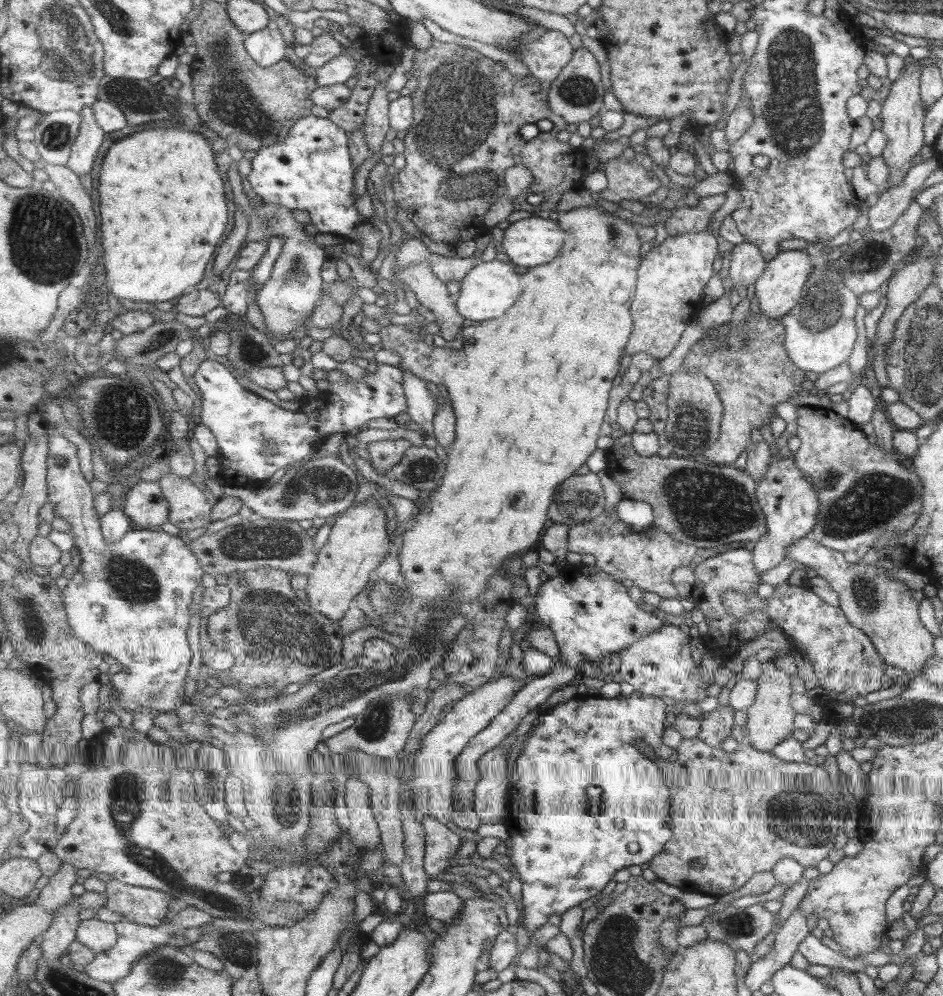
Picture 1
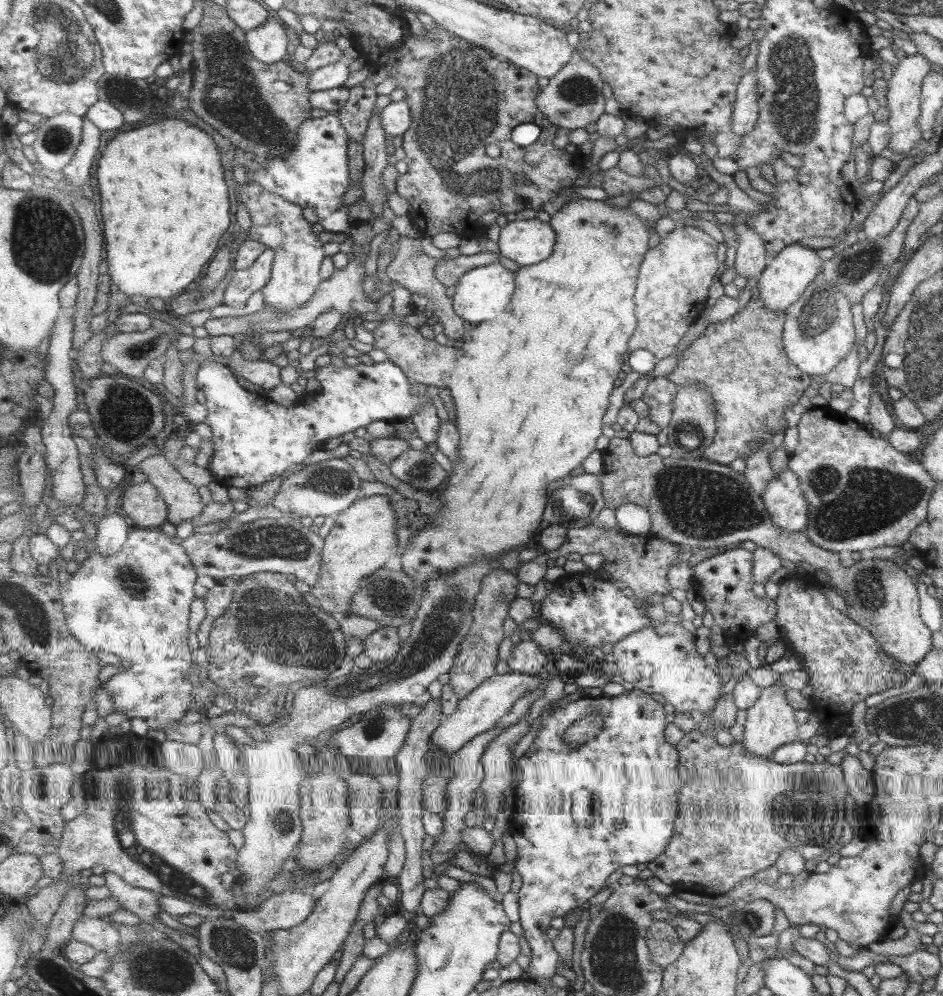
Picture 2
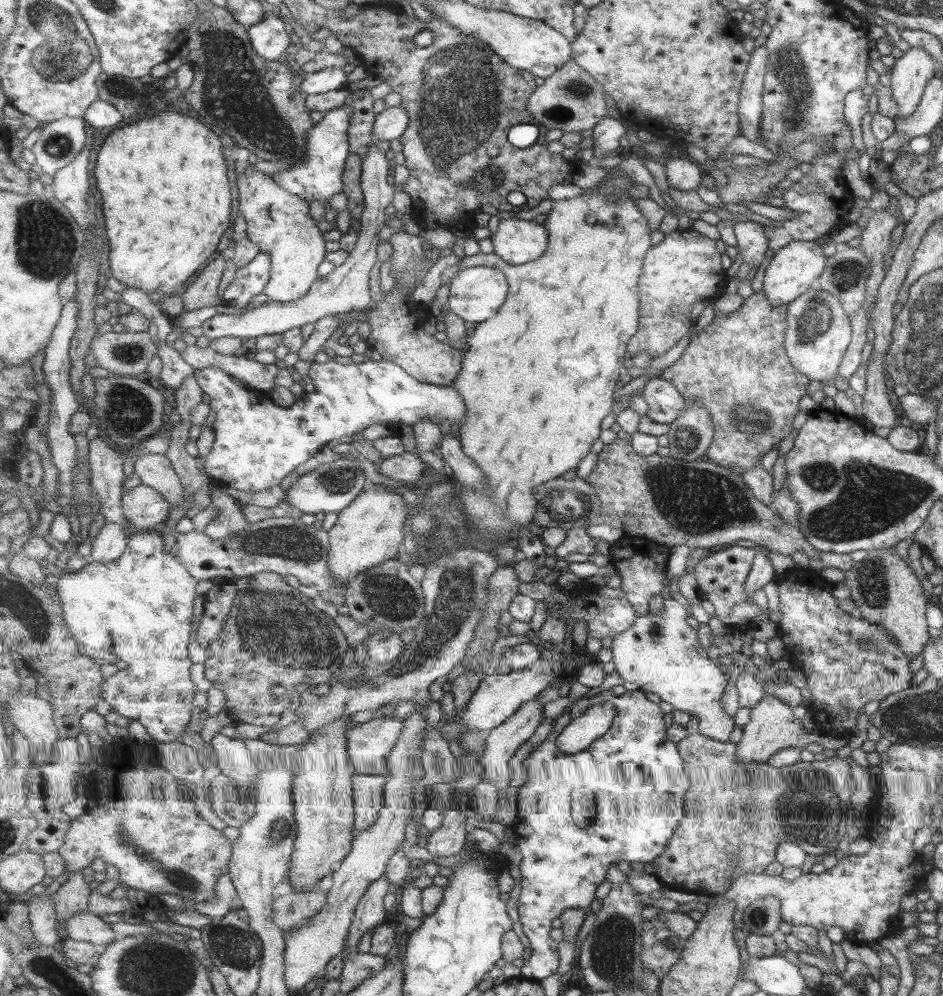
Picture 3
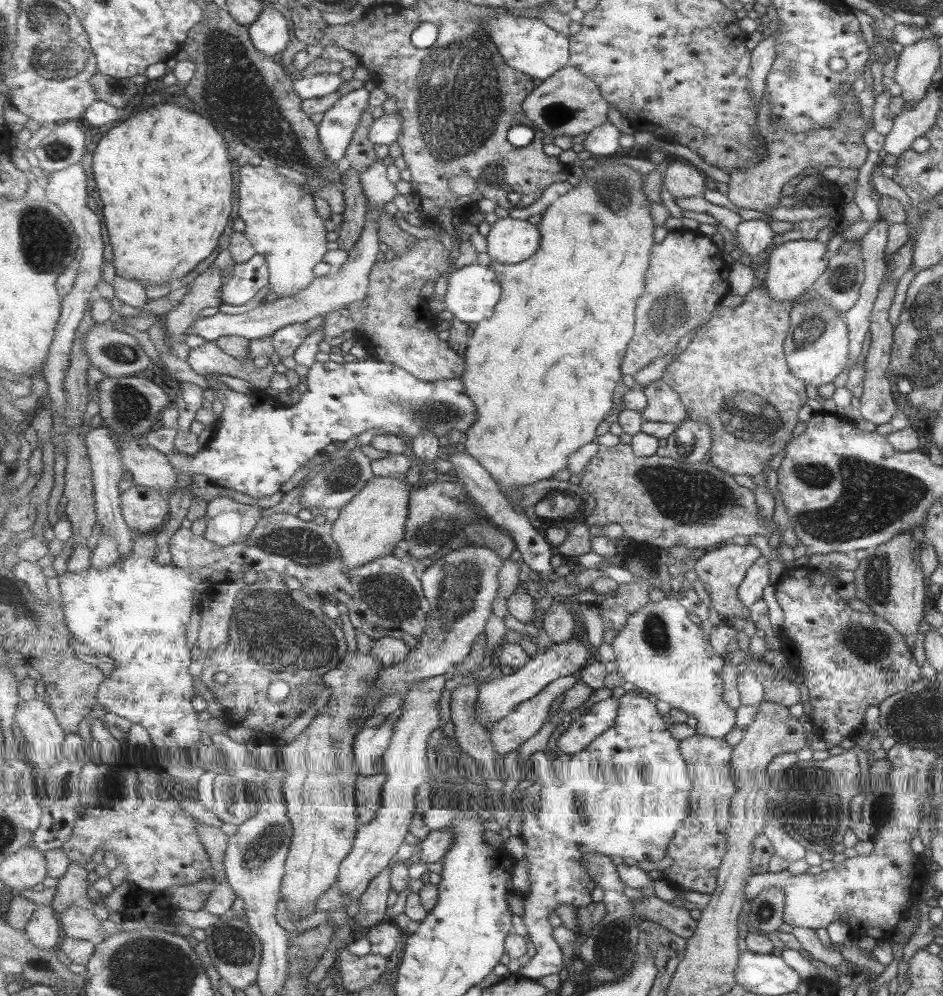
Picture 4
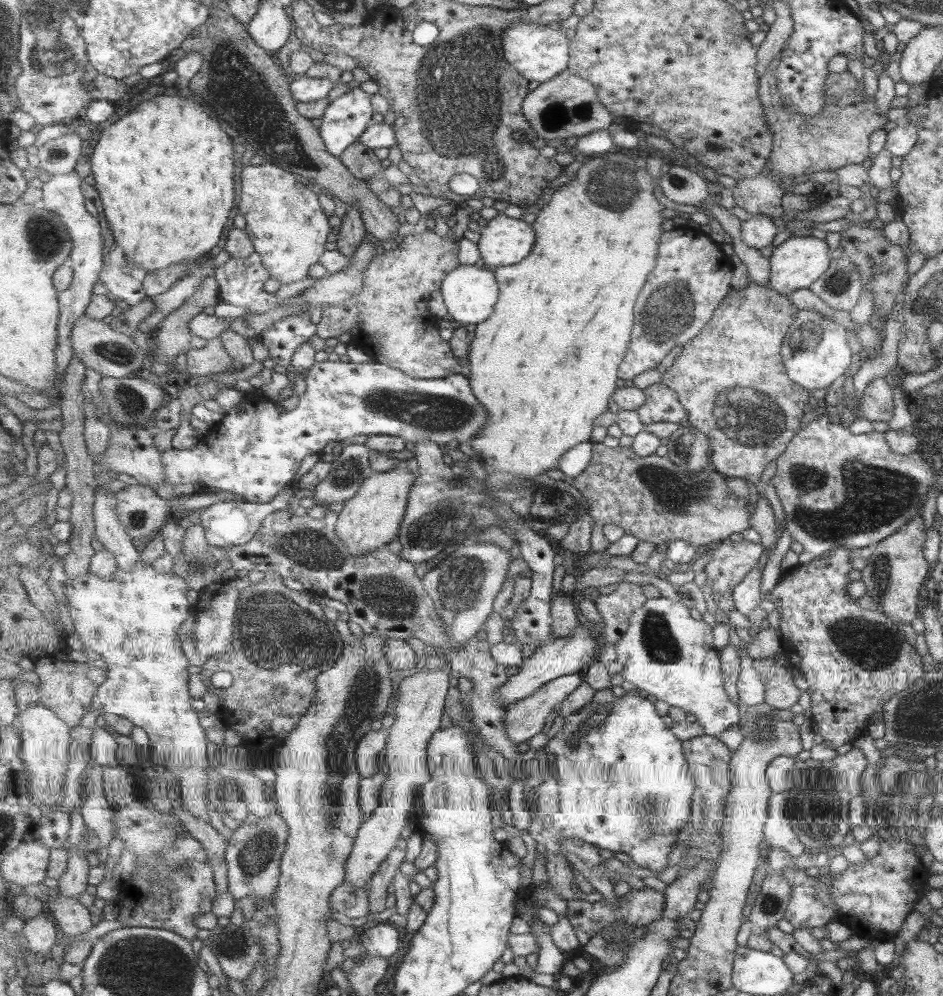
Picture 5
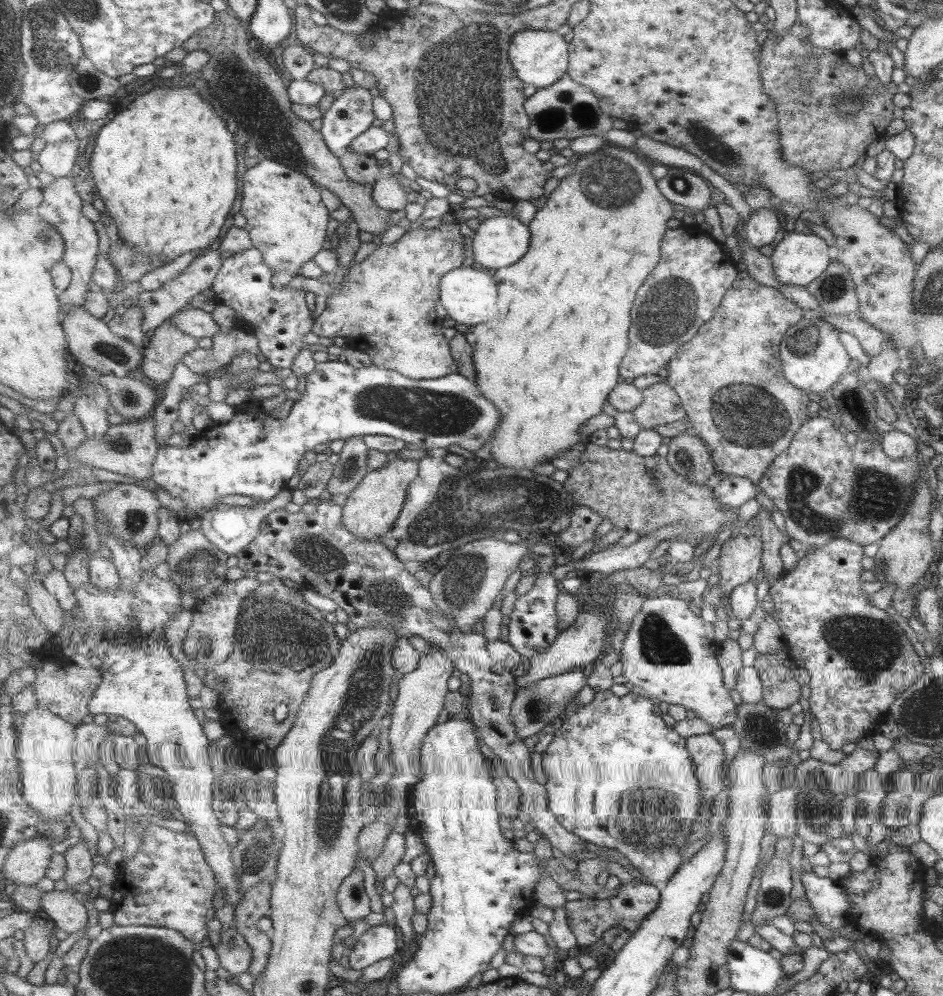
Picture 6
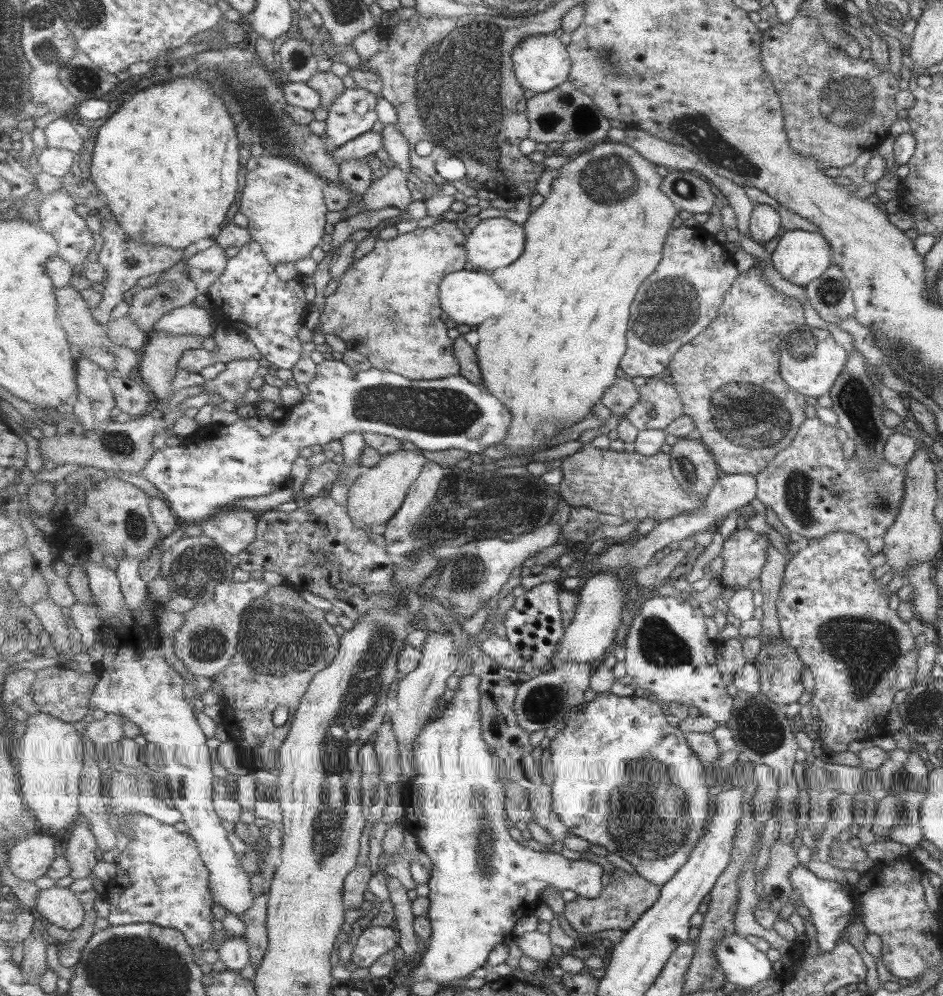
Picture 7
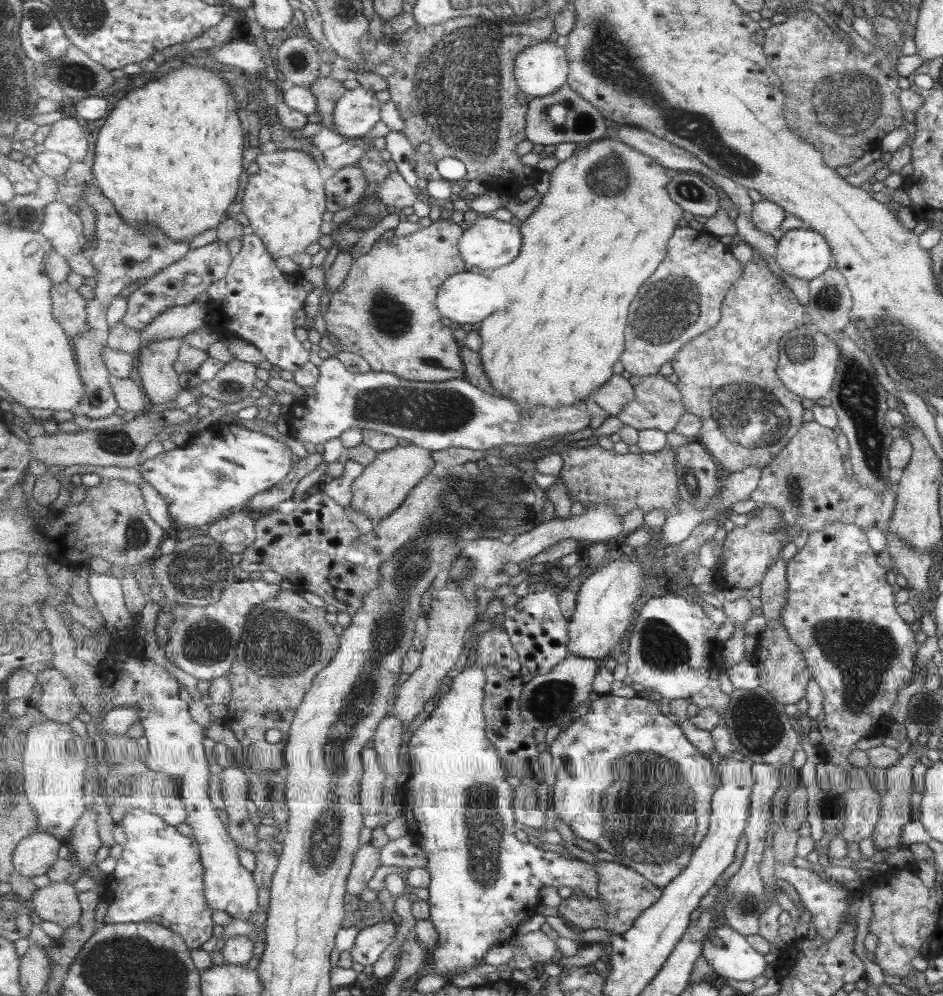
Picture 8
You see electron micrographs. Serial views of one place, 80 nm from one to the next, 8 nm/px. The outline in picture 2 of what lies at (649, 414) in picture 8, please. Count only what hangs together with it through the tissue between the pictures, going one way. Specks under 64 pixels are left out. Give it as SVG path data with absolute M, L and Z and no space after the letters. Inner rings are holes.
M669 377L652 378L641 398L650 408L650 419L663 430L670 426L675 408L673 400L677 396L677 384Z

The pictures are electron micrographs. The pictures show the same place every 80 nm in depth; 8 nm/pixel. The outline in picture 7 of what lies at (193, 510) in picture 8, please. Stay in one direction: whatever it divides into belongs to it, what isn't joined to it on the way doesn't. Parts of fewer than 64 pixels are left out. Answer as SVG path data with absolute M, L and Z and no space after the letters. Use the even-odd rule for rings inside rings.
M325 360L318 365L316 379L307 385L309 393L303 401L291 408L287 420L276 424L276 430L268 437L261 436L242 418L230 425L211 426L207 436L194 437L190 443L165 446L156 451L147 463L143 475L164 495L181 525L203 525L209 517L221 513L225 504L233 504L237 498L267 496L291 479L291 468L299 456L299 448L316 446L341 440L349 433L374 432L412 442L419 450L439 452L460 448L469 453L481 454L489 446L503 443L508 438L514 421L513 413L485 389L472 384L462 374L441 380L411 380L396 372L371 367L352 372L340 360Z

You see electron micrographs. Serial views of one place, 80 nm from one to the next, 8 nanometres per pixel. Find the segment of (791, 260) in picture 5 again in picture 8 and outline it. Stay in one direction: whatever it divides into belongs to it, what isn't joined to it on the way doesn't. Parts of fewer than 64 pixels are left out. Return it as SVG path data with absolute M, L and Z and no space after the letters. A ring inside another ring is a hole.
M799 227L778 234L778 237L776 263L788 276L811 281L832 268L832 252L821 233Z

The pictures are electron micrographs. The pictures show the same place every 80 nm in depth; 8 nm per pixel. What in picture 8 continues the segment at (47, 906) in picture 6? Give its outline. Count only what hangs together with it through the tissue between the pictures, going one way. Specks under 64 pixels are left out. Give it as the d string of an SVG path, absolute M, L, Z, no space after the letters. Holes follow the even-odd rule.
M69 882L52 883L38 888L32 896L32 910L41 918L63 929L76 925L82 915L80 893Z

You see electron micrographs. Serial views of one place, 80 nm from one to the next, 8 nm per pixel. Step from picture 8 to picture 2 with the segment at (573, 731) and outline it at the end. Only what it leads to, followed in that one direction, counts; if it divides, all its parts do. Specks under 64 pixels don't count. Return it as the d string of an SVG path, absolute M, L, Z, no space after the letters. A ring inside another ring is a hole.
M631 689L626 691L621 696L604 697L598 693L593 693L585 699L577 699L566 704L565 707L561 707L555 710L549 717L547 717L540 728L540 732L536 736L533 744L529 747L528 751L519 759L518 770L522 777L521 782L515 788L515 795L513 798L517 800L517 812L509 815L508 827L517 844L517 854L519 857L516 859L514 866L518 873L522 877L523 886L517 893L519 895L519 916L520 924L523 926L524 936L531 946L531 964L525 969L532 978L553 978L557 972L559 972L559 964L562 961L561 955L557 952L554 945L554 939L548 935L548 930L551 928L551 920L553 918L564 917L573 910L586 907L589 900L599 894L607 878L615 871L620 871L622 866L636 866L637 864L647 864L655 860L659 855L663 854L672 842L672 838L676 834L677 816L680 815L680 800L679 793L681 787L684 786L684 780L681 780L679 776L680 768L680 753L676 746L669 744L666 740L666 731L668 728L667 716L665 716L665 706L657 700L653 700L649 693L643 692L639 689ZM591 713L601 713L604 716L605 724L603 731L599 734L599 737L587 742L579 750L573 750L567 743L565 743L565 733L571 728L571 725L577 720L585 718ZM581 788L587 788L589 792L593 792L593 798L595 800L603 800L603 812L599 812L595 815L594 823L591 826L578 826L575 822L575 816L573 816L573 794Z

